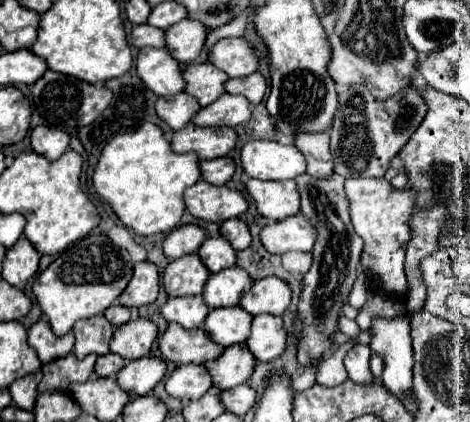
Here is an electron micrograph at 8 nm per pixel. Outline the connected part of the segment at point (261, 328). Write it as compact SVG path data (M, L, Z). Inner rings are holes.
M255 316L247 346L259 362L273 362L275 358L279 358L287 348L287 330L281 316Z

